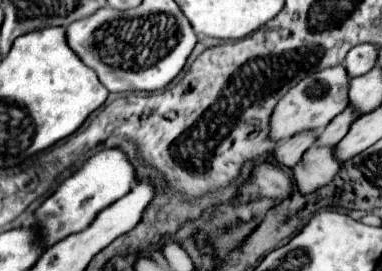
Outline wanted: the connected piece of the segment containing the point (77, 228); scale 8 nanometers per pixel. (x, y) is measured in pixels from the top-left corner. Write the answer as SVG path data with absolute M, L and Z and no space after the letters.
M105 148L95 152L73 176L69 176L35 212L35 226L43 228L43 244L51 246L61 238L85 230L97 212L107 208L131 192L135 184L135 166L129 162L121 148Z

